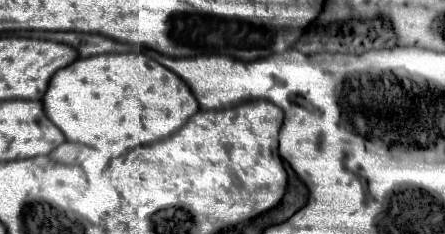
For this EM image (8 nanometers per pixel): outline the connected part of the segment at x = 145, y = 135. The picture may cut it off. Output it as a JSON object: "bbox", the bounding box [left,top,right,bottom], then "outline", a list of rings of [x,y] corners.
{"bbox":[43,53,199,157],"outline":[[[109,53],[77,59],[53,75],[43,107],[67,141],[113,153],[113,157],[169,137],[199,111],[187,83],[145,53]]]}

